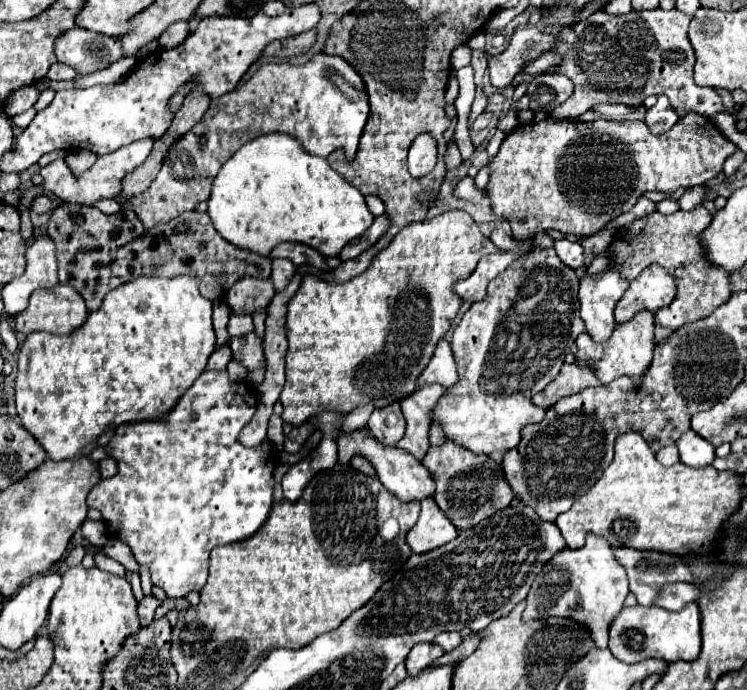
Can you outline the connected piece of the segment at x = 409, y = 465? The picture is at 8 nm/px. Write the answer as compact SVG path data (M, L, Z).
M360 431L342 433L338 437L338 463L346 465L356 453L362 453L366 459L370 459L370 463L374 465L374 469L378 473L380 483L386 485L386 489L392 491L400 501L422 501L422 499L434 497L434 491L436 491L434 479L428 475L428 469L418 459L414 459L410 453L406 453L398 447L384 447L382 443L366 437Z

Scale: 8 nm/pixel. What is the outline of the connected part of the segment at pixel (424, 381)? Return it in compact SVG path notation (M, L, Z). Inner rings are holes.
M442 339L436 345L436 351L434 351L428 367L418 377L418 387L438 383L438 385L450 389L456 381L458 381L458 373L456 373L456 363L452 359L450 343L446 339Z

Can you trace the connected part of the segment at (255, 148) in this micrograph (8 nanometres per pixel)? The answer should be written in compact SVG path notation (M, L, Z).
M282 133L262 135L242 145L242 149L238 149L222 165L208 199L208 215L214 223L214 229L226 241L264 257L268 257L270 251L284 241L304 243L324 257L338 257L342 247L360 237L374 221L374 215L366 207L364 195L356 187L346 185L346 181L340 179L340 175L328 165L324 157L308 155L302 151L298 139L290 139L290 135Z

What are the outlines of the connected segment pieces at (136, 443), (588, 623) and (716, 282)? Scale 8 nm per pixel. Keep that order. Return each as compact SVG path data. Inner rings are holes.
M204 371L196 383L182 395L182 399L176 403L176 407L166 415L164 421L144 421L144 423L130 423L130 425L120 425L114 433L114 437L108 441L106 451L112 459L116 459L118 471L114 477L98 481L92 491L88 493L88 507L94 507L102 513L108 535L116 537L120 541L124 541L130 549L132 555L136 557L136 561L146 567L152 575L152 583L160 589L164 589L164 593L168 597L186 597L190 591L200 591L206 585L208 579L208 555L216 545L228 545L228 543L238 543L244 541L248 537L252 537L268 519L272 503L274 503L274 457L276 457L276 449L272 447L272 443L262 441L258 447L244 447L238 443L238 433L242 431L242 427L252 419L256 411L256 389L244 381L232 381L228 377L228 371Z
M588 535L582 549L562 549L534 579L530 593L526 597L524 621L530 619L548 619L548 617L566 617L574 619L590 631L594 645L598 649L608 647L608 629L616 615L624 607L628 595L628 579L622 565L614 559L614 549L606 539Z
M704 205L696 207L694 211L676 211L674 215L662 215L658 211L644 215L616 231L610 243L612 257L604 271L619 273L631 282L640 275L644 267L658 263L660 267L670 271L676 281L678 293L672 301L672 309L662 309L656 323L676 331L684 323L704 319L716 307L730 299L730 275L726 275L726 271L722 271L720 267L710 265L700 247L700 233L710 225L710 221L712 215Z

